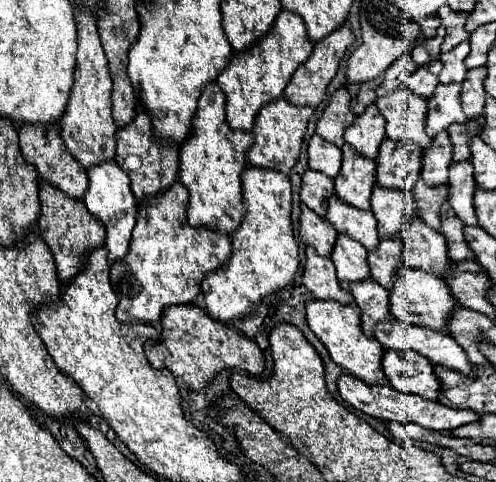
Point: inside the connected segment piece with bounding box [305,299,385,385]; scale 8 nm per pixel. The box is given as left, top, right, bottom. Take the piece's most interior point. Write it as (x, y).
(337, 326)

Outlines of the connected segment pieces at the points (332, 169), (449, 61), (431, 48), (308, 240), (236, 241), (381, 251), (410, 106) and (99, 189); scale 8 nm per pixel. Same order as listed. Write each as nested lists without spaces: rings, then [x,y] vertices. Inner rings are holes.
[[[317,133],[309,139],[307,143],[307,157],[309,157],[309,167],[321,173],[327,173],[327,177],[337,177],[341,169],[341,149]]]
[[[463,41],[455,49],[451,49],[449,53],[441,55],[443,69],[439,73],[439,81],[445,83],[445,85],[449,85],[449,83],[461,83],[465,79],[465,73],[467,73],[467,67],[463,65],[463,59],[467,55],[469,55],[469,41]]]
[[[439,27],[435,37],[421,41],[421,43],[413,49],[413,59],[415,59],[415,63],[417,63],[417,65],[425,65],[425,63],[429,63],[433,57],[439,57],[439,55],[441,55],[439,47],[441,47],[443,37],[445,37],[445,27]]]
[[[301,203],[301,215],[299,215],[299,235],[301,235],[301,241],[305,245],[315,247],[321,257],[329,257],[337,239],[337,231],[333,229],[333,225],[329,225],[325,217],[319,217],[303,203]]]
[[[247,165],[241,173],[245,217],[231,233],[231,255],[223,267],[205,275],[201,291],[205,307],[217,321],[245,317],[261,297],[289,285],[299,267],[299,249],[291,227],[291,183],[285,173]]]
[[[395,233],[393,237],[381,239],[377,249],[367,253],[367,263],[369,263],[371,277],[379,285],[389,289],[389,285],[393,281],[393,273],[403,265],[403,261],[401,261],[401,235]]]
[[[393,89],[385,97],[379,97],[377,107],[387,121],[387,137],[401,141],[413,141],[423,149],[431,143],[431,137],[425,133],[425,117],[427,117],[427,101],[425,97],[405,89]]]
[[[105,161],[101,165],[89,167],[87,179],[89,179],[89,187],[85,191],[83,201],[87,209],[105,225],[107,231],[105,247],[109,249],[109,259],[113,263],[121,261],[129,251],[129,241],[131,241],[131,233],[135,227],[135,213],[137,213],[137,199],[131,193],[129,175],[115,161]]]

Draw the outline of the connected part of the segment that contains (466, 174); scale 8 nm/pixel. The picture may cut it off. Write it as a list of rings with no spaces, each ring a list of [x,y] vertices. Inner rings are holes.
[[[451,161],[449,165],[449,203],[457,217],[465,225],[477,225],[475,209],[473,209],[473,191],[475,191],[475,177],[471,161]]]

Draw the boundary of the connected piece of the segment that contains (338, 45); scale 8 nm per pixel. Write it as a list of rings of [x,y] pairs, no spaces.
[[[343,23],[339,29],[335,29],[333,33],[329,33],[327,37],[323,37],[321,41],[317,41],[313,45],[313,53],[309,55],[309,59],[305,63],[301,63],[297,67],[297,71],[293,73],[289,85],[285,87],[285,97],[291,101],[291,103],[297,103],[297,105],[313,105],[317,107],[325,95],[325,89],[329,85],[329,81],[335,77],[337,73],[337,67],[339,67],[339,61],[343,59],[347,47],[355,41],[353,37],[353,31],[351,31],[351,25],[349,23]]]

